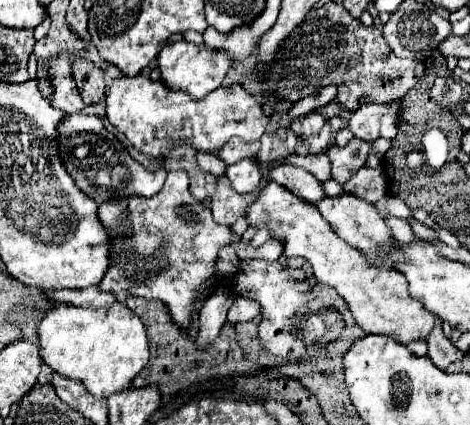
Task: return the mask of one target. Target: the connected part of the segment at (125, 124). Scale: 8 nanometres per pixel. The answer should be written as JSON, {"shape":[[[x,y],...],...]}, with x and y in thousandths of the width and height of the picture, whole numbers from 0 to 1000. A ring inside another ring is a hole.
{"shape":[[[309,176],[240,186],[228,214],[228,280],[245,304],[266,313],[287,351],[321,369],[355,360],[377,332],[381,341],[406,341],[436,360],[466,355],[491,322],[551,332],[572,289],[555,242],[509,195],[466,205],[432,233],[406,233],[398,219],[372,219],[347,191],[321,191]]]}

